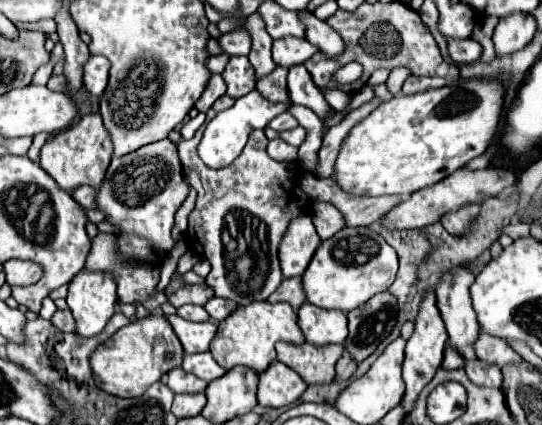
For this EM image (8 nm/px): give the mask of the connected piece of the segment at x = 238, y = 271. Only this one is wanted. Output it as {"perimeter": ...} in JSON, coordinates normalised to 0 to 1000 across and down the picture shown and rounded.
{"perimeter":[[[424,226],[402,231],[380,264],[380,285],[358,325],[328,334],[328,362],[339,391],[339,414],[365,456],[339,555],[354,569],[358,588],[391,621],[380,668],[395,678],[399,696],[450,720],[472,706],[491,706],[517,673],[520,635],[513,621],[513,579],[531,527],[572,489],[572,466],[550,433],[550,386],[502,376],[491,362],[494,325],[480,306],[461,315],[446,362],[421,395],[395,400],[369,386],[362,339],[369,336],[384,287],[428,245],[432,235]]]}

